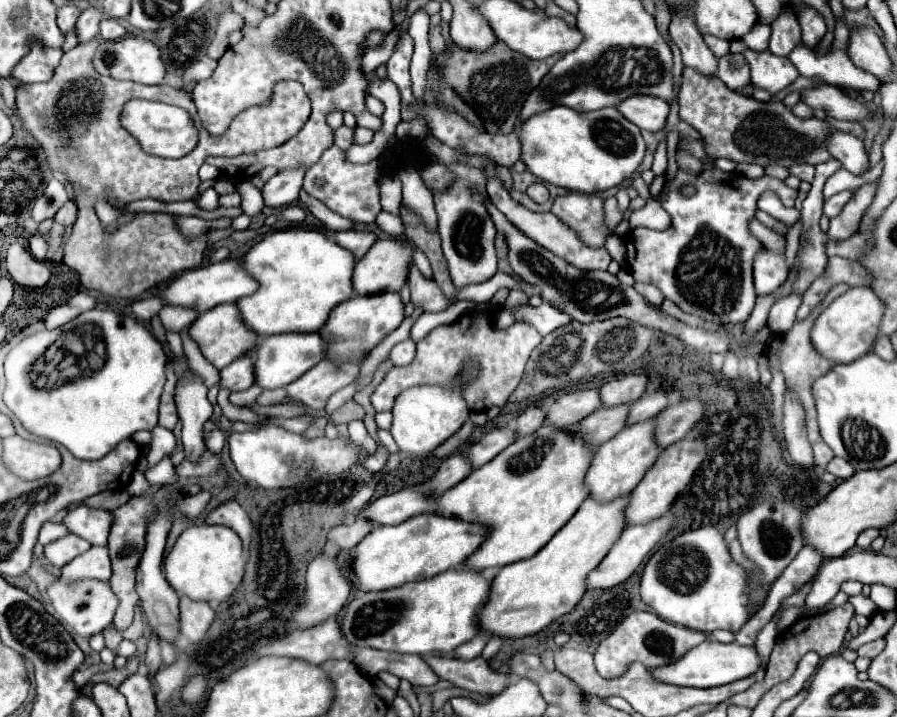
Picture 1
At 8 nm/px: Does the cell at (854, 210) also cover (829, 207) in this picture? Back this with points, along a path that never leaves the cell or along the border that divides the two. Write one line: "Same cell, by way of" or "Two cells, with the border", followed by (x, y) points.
Two cells, with the border (831, 219), (838, 217), (842, 213), (844, 206), (846, 206), (846, 204), (854, 197), (855, 189)

